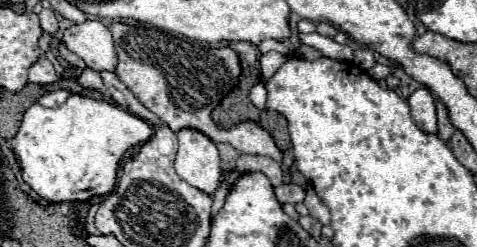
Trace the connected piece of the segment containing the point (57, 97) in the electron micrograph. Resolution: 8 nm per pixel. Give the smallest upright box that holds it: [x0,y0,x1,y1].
[38,89,70,107]

